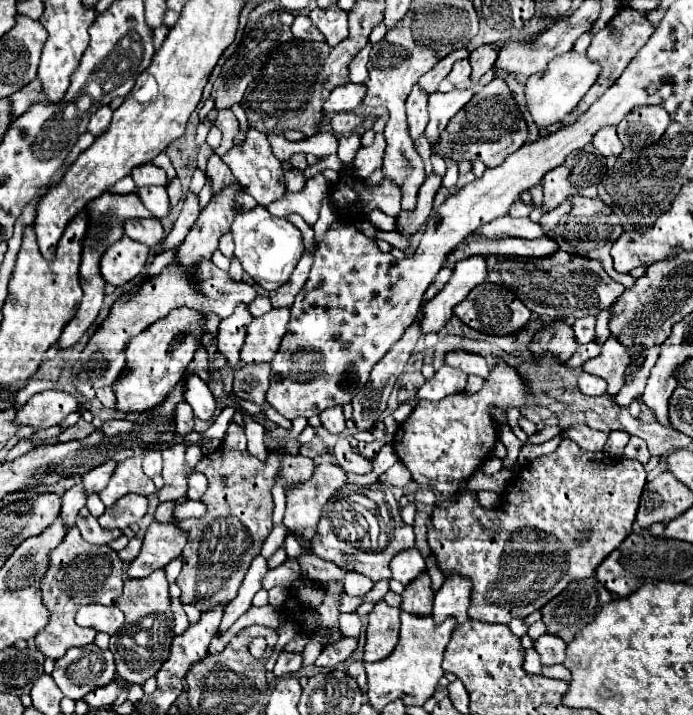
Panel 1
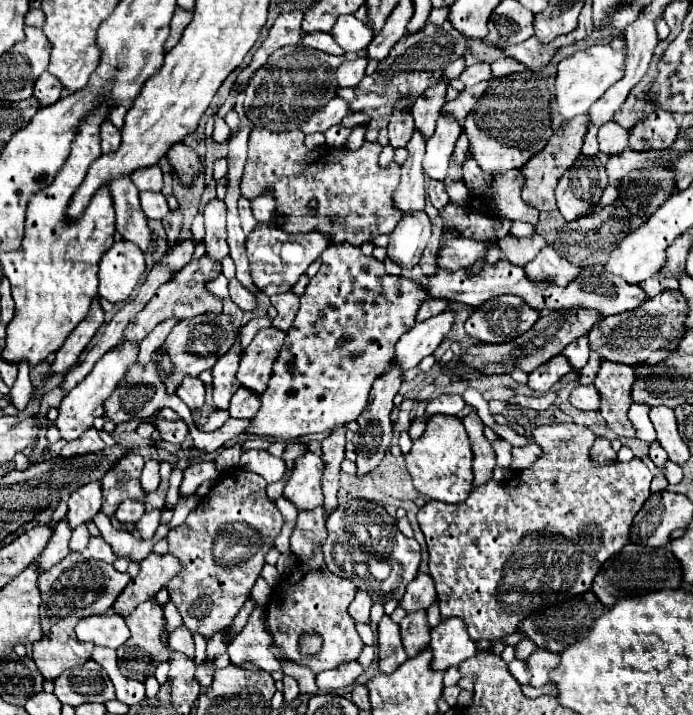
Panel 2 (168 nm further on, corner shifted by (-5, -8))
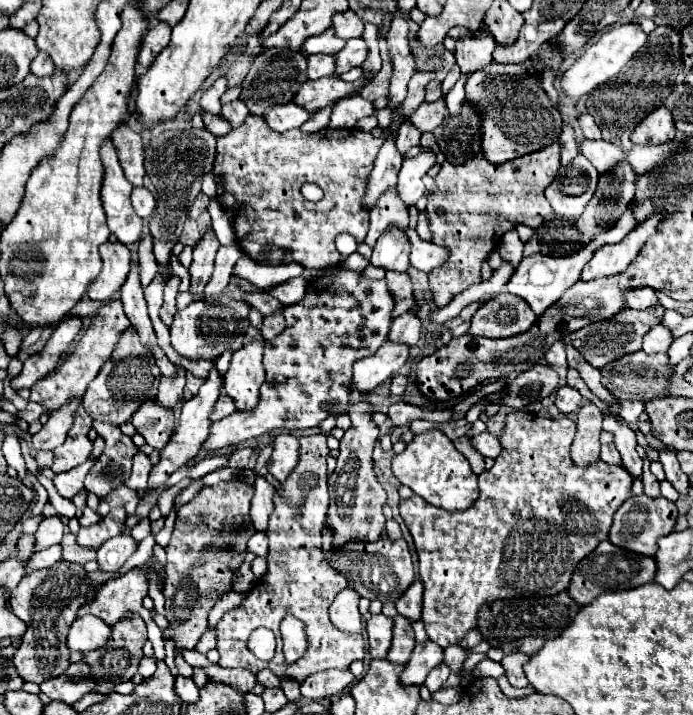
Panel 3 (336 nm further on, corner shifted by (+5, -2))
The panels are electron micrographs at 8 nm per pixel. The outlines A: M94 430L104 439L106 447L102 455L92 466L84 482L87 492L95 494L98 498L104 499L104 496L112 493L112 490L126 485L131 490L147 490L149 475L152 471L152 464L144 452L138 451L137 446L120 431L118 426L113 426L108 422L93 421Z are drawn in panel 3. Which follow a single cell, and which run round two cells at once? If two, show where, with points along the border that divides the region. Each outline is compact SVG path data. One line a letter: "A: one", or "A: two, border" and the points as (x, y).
A: two, border (137, 450), (132, 457), (131, 469), (125, 484)

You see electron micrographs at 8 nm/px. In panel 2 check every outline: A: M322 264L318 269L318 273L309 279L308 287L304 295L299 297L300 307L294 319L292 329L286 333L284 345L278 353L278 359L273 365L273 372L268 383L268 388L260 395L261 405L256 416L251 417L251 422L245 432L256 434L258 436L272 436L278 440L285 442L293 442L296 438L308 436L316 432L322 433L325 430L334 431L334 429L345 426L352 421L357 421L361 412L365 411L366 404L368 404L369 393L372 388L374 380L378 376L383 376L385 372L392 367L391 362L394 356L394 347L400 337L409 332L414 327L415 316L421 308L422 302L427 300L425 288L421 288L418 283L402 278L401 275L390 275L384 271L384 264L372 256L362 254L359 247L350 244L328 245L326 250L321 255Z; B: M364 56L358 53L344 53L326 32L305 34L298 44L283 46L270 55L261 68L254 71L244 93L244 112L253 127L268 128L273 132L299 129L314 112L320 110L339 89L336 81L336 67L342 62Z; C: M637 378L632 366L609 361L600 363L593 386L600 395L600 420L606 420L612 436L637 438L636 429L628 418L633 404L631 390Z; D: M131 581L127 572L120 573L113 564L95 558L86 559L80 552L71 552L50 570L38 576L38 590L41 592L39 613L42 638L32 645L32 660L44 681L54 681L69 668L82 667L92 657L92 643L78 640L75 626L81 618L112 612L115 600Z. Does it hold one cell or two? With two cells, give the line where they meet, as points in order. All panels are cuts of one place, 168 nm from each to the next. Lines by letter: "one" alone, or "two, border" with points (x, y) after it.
A: one
B: two, border (300, 41), (307, 47), (313, 47), (320, 51), (336, 55), (345, 54)
C: one
D: one

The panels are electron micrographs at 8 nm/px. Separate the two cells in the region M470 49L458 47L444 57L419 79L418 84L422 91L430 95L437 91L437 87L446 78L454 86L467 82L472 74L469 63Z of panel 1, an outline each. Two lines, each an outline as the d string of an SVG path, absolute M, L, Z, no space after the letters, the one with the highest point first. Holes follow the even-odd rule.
M458 47L453 49L453 52L444 55L429 72L421 76L421 79L418 81L420 89L425 91L428 95L436 92L439 84L447 77L449 72L451 72L453 64L457 63L459 60L468 59L470 51L468 47Z
M469 59L459 60L453 64L451 72L447 75L446 79L454 86L459 86L463 82L467 82L472 74L472 67L470 66Z

